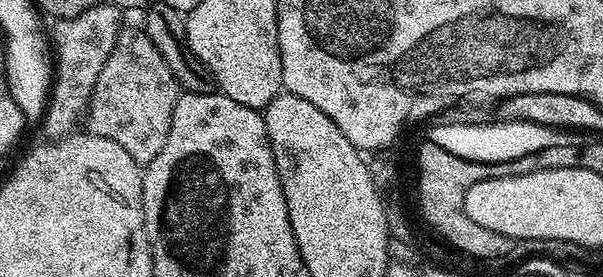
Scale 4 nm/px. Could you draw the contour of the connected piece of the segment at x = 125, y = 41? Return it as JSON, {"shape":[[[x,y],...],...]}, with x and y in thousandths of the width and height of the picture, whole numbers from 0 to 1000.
{"shape":[[[204,105],[179,220],[172,220],[172,249],[166,249],[166,278],[159,278],[139,419],[141,469],[192,509],[192,523],[207,538],[212,567],[231,596],[250,588],[259,552],[272,538],[272,509],[279,509],[279,466],[285,466],[285,408],[297,339],[285,249],[279,249],[272,206],[265,206],[265,177],[252,162],[240,108]]]}

